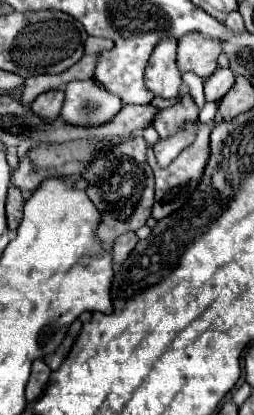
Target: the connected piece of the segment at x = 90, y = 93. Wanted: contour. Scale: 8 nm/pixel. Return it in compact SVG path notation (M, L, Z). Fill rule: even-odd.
M71 81L65 89L61 117L73 125L101 125L113 119L121 107L121 99L97 81Z

